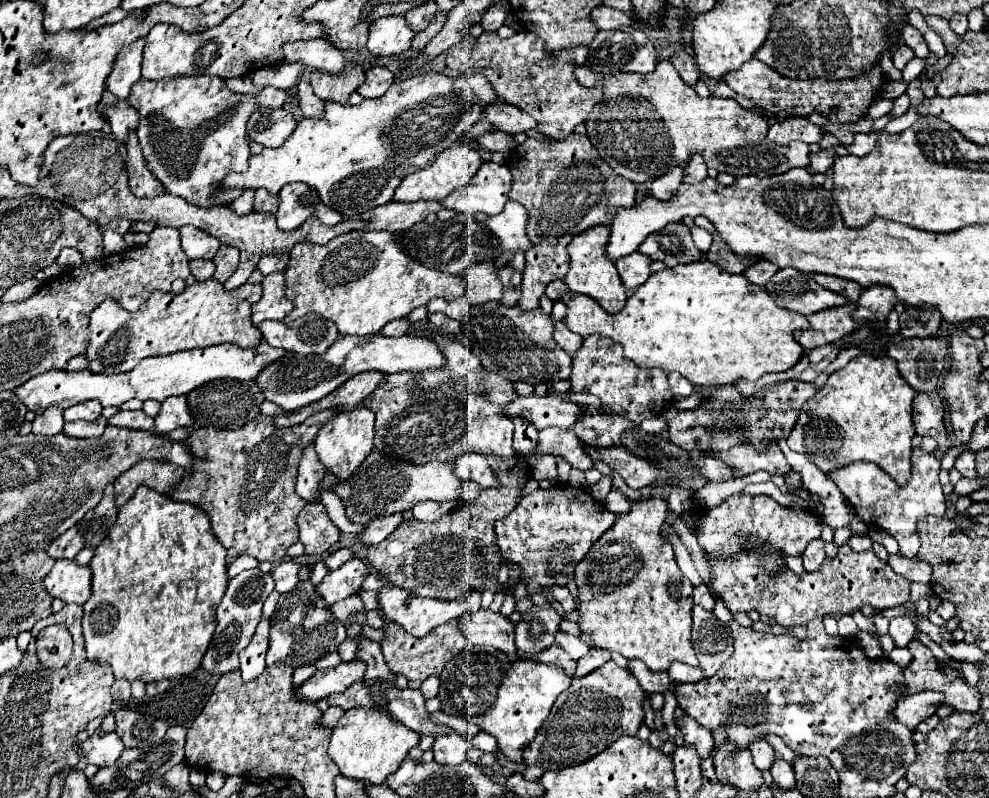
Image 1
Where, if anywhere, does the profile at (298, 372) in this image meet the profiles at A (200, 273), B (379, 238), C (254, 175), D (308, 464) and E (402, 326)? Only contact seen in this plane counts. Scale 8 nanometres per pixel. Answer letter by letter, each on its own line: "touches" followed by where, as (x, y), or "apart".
A: apart
B: touches (359, 335)
C: apart
D: apart
E: touches (393, 335)

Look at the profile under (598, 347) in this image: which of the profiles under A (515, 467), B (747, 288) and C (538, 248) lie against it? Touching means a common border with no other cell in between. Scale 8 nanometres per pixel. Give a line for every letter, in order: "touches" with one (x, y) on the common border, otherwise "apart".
A: apart
B: touches (623, 356)
C: apart

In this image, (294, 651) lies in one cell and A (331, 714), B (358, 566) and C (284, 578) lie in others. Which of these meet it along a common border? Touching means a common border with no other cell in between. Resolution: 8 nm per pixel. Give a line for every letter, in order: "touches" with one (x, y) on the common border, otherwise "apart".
A: apart
B: touches (321, 596)
C: touches (296, 582)

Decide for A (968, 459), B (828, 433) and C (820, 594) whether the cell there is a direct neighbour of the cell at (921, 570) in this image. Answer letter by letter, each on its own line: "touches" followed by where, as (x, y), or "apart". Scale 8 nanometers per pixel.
A: apart
B: apart
C: touches (897, 572)

